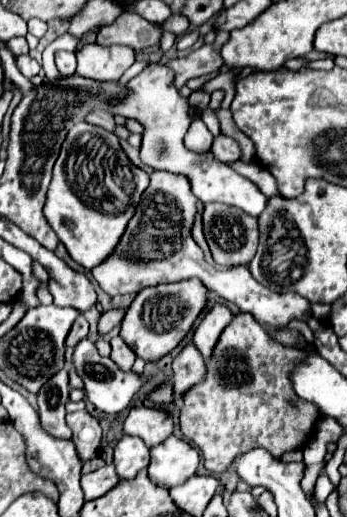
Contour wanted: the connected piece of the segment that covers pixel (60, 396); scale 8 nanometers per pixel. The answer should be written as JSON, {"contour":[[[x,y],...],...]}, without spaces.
{"contour":[[[61,369],[45,383],[45,387],[41,387],[41,391],[37,393],[37,405],[41,425],[45,427],[45,431],[63,439],[71,439],[71,429],[65,423],[67,401],[69,401],[69,379],[67,371]]]}

